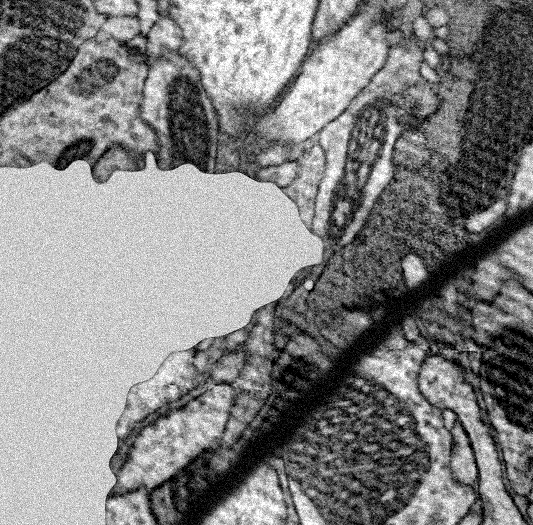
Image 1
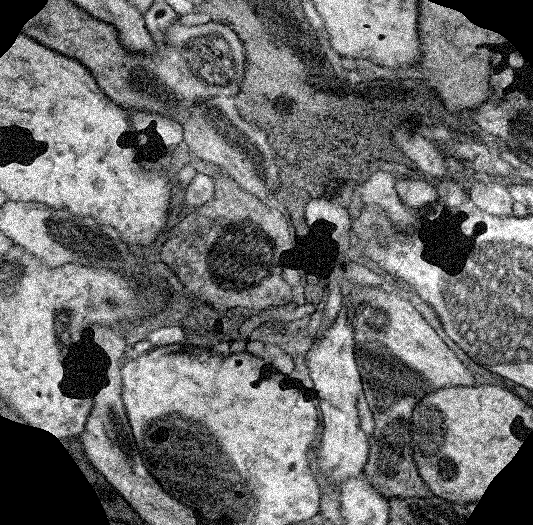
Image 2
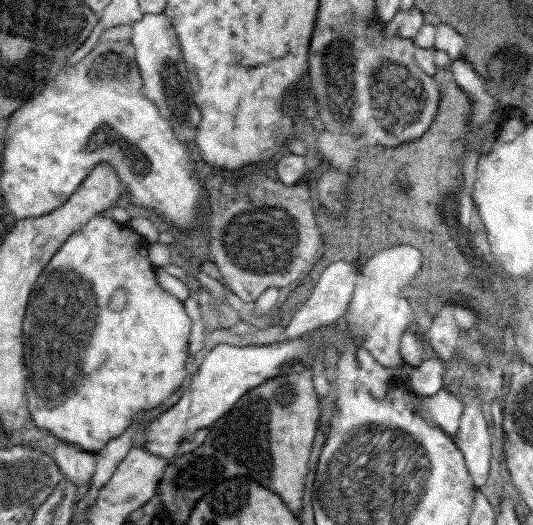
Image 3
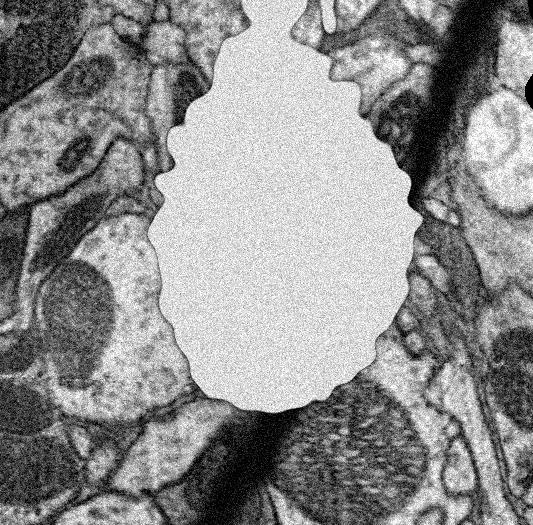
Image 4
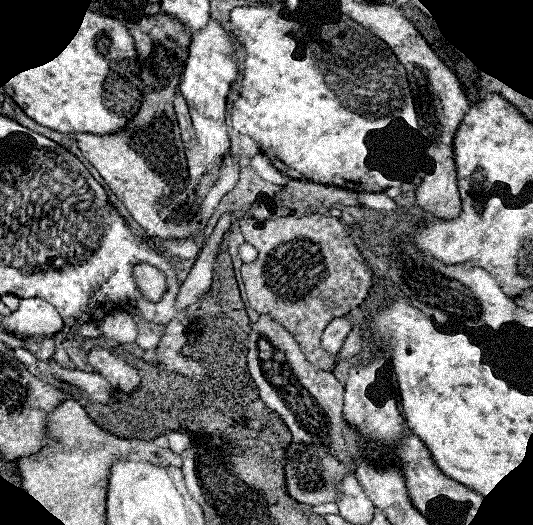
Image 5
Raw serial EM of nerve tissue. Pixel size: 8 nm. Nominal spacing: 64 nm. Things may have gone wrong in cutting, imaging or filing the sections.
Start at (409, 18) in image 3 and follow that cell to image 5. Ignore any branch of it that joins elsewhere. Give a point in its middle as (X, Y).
(353, 505)

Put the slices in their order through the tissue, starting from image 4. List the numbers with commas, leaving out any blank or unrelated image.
4, 1, 5, 2, 3

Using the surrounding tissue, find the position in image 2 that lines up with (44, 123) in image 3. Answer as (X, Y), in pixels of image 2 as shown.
(22, 359)

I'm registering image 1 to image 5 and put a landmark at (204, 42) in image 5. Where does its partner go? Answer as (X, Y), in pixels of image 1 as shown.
(158, 472)

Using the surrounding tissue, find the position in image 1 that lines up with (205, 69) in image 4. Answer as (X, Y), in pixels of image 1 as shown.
(202, 72)

